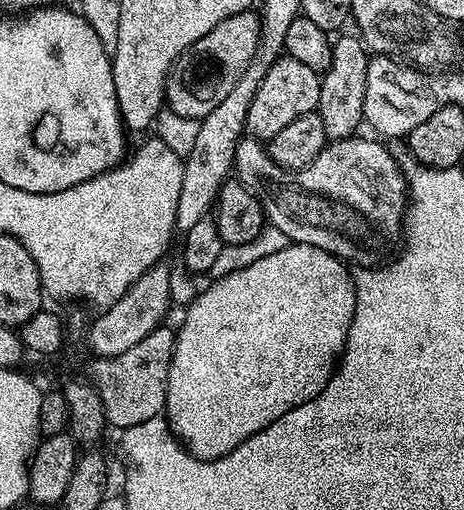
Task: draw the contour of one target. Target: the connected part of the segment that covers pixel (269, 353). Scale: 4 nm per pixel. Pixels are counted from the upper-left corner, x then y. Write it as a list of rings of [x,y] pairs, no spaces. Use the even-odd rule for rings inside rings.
[[[291,243],[283,245],[280,251],[271,251],[268,255],[252,258],[245,269],[237,269],[237,273],[229,273],[225,277],[208,282],[208,287],[196,297],[183,319],[183,324],[177,327],[175,348],[169,365],[169,381],[167,382],[167,415],[166,426],[172,435],[179,440],[188,455],[196,459],[220,459],[225,457],[237,445],[241,445],[249,437],[253,437],[261,429],[265,429],[277,417],[285,417],[289,409],[297,409],[297,405],[305,405],[305,401],[313,401],[325,389],[331,374],[343,353],[343,346],[355,316],[355,281],[348,264],[336,255],[331,255],[325,249],[317,249],[313,245]]]

